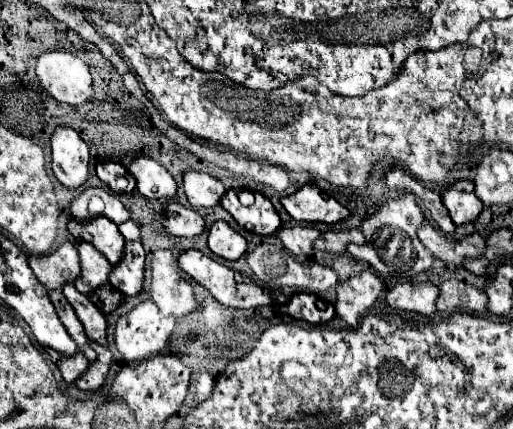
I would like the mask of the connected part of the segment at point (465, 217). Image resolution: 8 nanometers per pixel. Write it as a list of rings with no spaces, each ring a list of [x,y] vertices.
[[[458,181],[442,195],[442,201],[456,225],[472,223],[482,213],[482,201],[476,197],[472,181]]]

